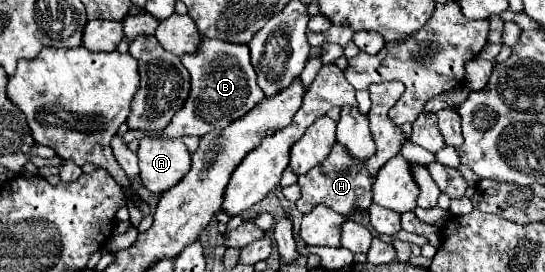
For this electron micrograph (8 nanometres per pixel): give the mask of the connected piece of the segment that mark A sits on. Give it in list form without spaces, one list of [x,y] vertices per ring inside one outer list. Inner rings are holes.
[[[140,139],[140,179],[150,193],[172,189],[190,169],[190,153],[182,139]]]

